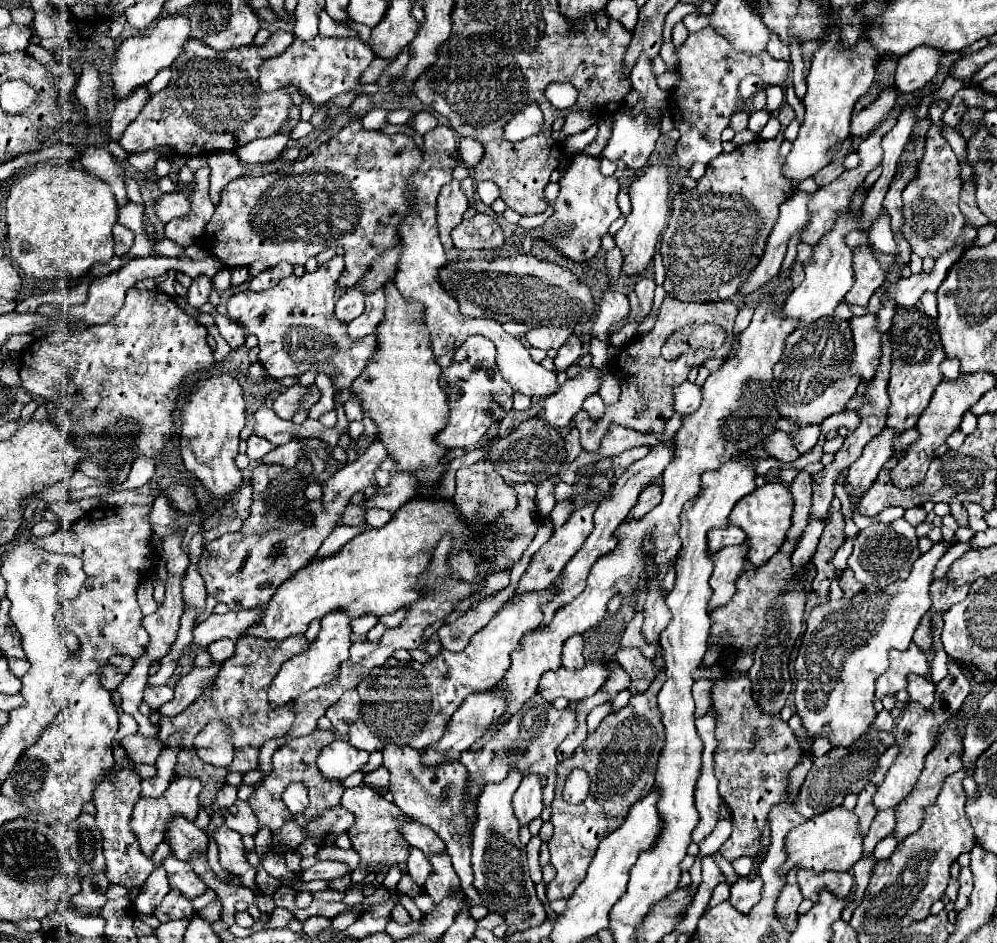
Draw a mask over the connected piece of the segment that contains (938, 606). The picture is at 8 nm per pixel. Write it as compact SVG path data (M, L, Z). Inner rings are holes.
M947 576L933 580L933 584L929 588L929 594L931 594L931 600L933 600L931 612L933 614L947 612L953 604L965 600L969 588L971 588L971 582L969 584L963 584L963 586L955 586L953 580L949 580Z

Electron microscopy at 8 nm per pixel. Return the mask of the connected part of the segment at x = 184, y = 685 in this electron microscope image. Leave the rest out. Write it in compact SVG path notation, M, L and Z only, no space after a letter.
M213 666L213 668L193 668L193 672L183 676L179 680L179 684L175 686L173 700L159 708L161 714L173 718L179 712L183 712L189 706L189 702L193 702L197 696L201 696L201 688L205 684L209 684L217 676L217 672L219 672L219 666Z

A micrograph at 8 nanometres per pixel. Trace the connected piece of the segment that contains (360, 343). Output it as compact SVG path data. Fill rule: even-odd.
M335 256L321 264L317 272L305 272L303 276L291 274L269 290L237 292L229 298L229 318L259 338L259 362L271 378L281 380L311 370L335 376L337 388L347 388L367 368L371 356L377 352L377 336L369 334L361 340L353 340L347 332L347 322L335 316L337 278L343 268L343 258Z

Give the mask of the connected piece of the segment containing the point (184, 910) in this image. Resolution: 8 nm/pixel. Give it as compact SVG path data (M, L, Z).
M171 890L163 902L155 908L155 918L159 922L171 922L171 920L189 920L189 916L193 916L193 906L191 902L181 896L177 890Z

